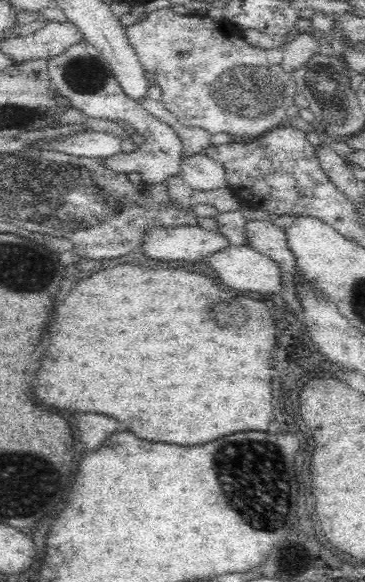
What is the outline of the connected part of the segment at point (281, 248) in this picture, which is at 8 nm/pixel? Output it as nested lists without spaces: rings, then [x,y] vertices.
[[[249,218],[245,236],[247,236],[245,246],[263,253],[279,266],[282,283],[284,283],[281,298],[287,302],[290,309],[300,319],[301,303],[298,301],[298,295],[295,294],[295,282],[293,282],[293,273],[295,273],[298,265],[293,252],[289,249],[286,233],[269,223],[268,220]]]

